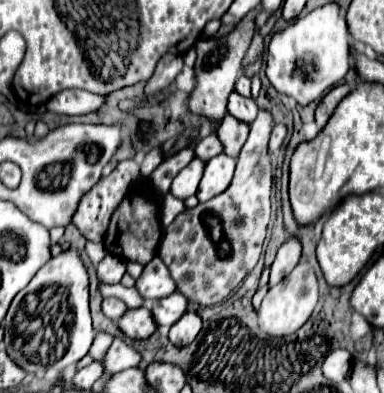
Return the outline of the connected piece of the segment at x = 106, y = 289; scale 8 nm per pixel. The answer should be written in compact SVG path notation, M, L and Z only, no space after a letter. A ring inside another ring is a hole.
M99 282L99 292L101 292L101 296L103 298L107 298L107 296L115 296L115 298L119 298L119 300L123 300L129 308L139 308L141 304L143 304L143 298L139 296L139 292L135 290L135 288L125 288L125 286L121 286L121 284L101 284Z

